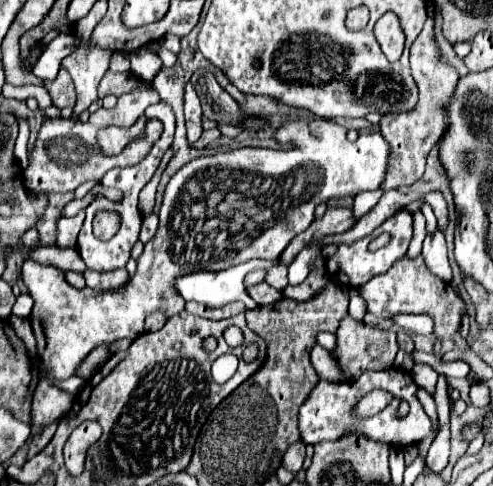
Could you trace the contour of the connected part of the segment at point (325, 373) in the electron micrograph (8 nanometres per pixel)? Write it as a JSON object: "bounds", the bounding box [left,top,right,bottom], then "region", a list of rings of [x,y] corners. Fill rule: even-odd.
{"bounds":[311,345,339,381],"region":[[[315,345],[311,349],[311,363],[313,363],[313,367],[321,379],[327,379],[327,381],[339,379],[339,369],[335,367],[331,353],[327,349],[323,349],[321,345]]]}

